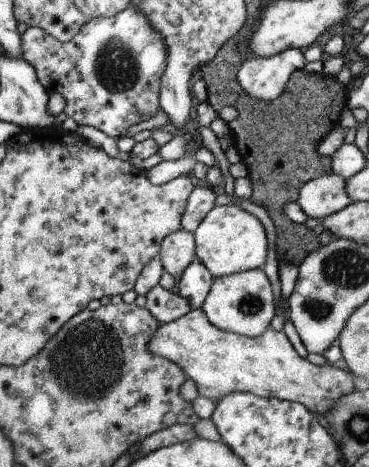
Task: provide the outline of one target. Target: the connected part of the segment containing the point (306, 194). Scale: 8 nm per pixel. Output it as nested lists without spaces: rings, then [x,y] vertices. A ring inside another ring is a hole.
[[[324,174],[304,184],[297,204],[312,222],[320,221],[352,203],[346,184],[341,175]]]

